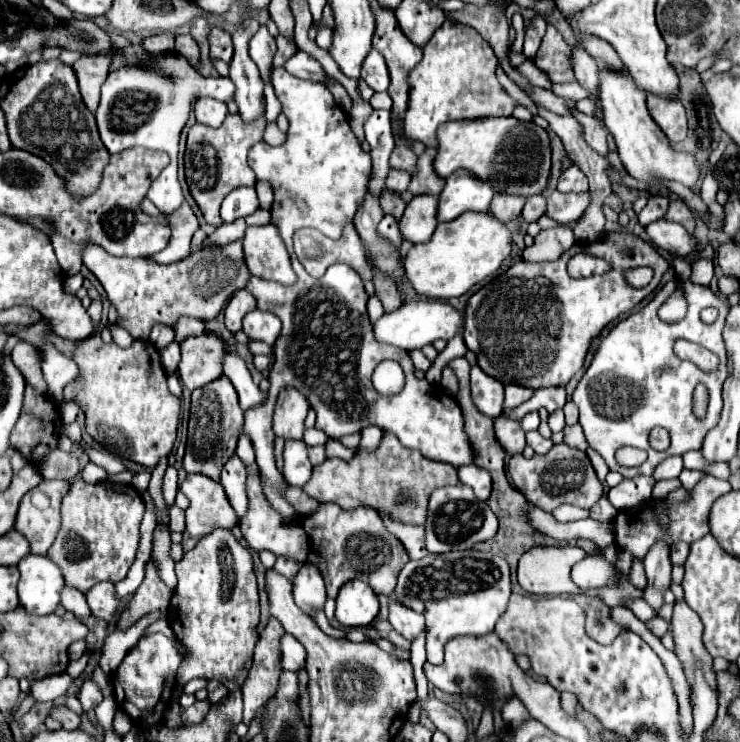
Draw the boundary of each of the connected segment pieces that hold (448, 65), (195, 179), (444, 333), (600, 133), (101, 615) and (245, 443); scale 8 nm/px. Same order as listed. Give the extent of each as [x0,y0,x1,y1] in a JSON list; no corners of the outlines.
[[404,19,512,147],[184,113,266,227],[374,299,464,351],[570,109,608,157],[86,581,120,621],[236,433,254,467]]

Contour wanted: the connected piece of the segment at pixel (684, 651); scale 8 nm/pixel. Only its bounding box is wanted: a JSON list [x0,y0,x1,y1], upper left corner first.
[672,603,718,709]

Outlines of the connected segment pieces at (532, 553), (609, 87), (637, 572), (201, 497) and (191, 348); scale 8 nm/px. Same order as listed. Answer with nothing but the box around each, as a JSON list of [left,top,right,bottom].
[[518,547,586,596],[600,75,700,189],[630,561,646,589],[180,473,238,537],[178,333,232,391]]

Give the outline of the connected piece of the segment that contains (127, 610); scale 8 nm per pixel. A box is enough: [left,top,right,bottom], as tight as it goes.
[116,559,172,631]

